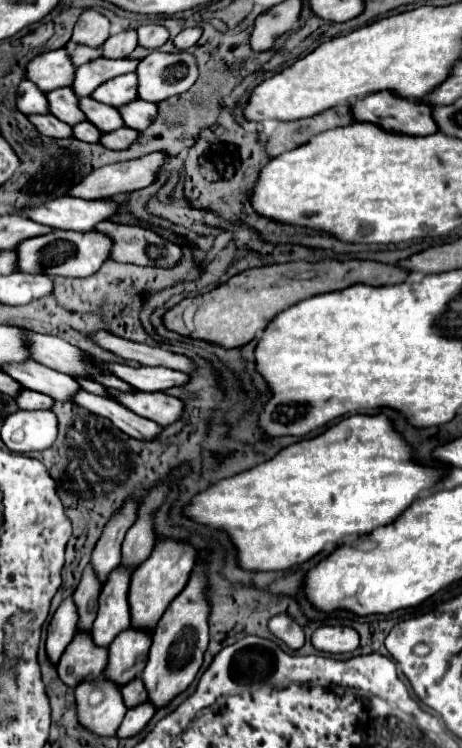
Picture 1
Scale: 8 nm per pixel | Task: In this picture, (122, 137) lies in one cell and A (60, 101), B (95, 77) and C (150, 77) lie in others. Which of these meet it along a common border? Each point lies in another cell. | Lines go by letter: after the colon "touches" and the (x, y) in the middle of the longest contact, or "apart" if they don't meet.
A: apart
B: apart
C: apart

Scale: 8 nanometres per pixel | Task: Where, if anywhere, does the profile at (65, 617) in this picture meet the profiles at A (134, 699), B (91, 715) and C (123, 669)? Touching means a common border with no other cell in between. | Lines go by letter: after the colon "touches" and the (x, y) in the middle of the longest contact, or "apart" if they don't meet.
A: apart
B: apart
C: apart

